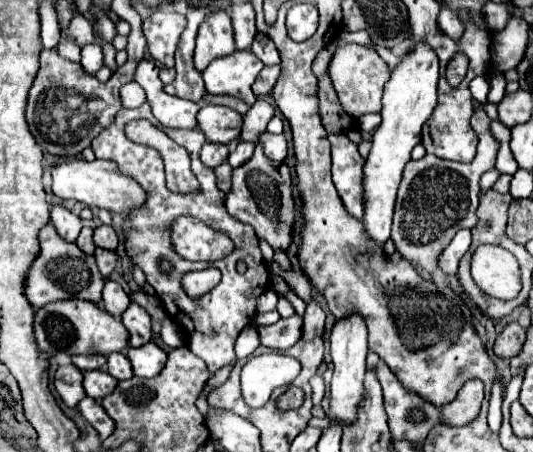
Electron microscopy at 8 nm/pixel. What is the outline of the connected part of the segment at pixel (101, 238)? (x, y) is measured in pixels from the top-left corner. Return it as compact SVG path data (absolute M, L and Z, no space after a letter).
M97 226L95 234L93 234L93 242L99 248L107 248L107 250L115 250L117 248L117 234L111 226Z

